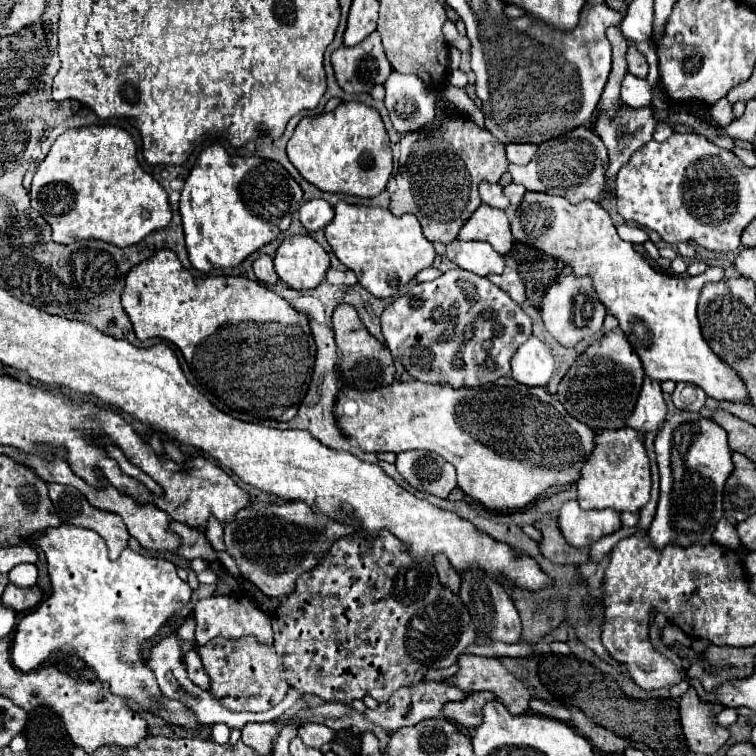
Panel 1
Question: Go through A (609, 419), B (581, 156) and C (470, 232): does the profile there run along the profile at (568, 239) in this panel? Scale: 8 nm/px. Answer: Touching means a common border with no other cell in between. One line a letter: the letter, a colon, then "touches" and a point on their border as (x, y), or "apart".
A: touches (633, 350)
B: touches (564, 197)
C: touches (510, 230)

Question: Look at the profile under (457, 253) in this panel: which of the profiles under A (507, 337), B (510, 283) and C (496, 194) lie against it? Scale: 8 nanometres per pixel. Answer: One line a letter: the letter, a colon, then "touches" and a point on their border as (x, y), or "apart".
A: touches (471, 271)
B: touches (495, 273)
C: apart

